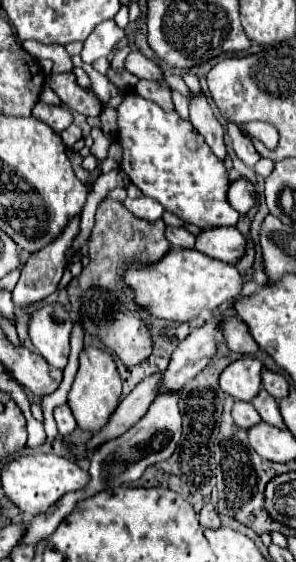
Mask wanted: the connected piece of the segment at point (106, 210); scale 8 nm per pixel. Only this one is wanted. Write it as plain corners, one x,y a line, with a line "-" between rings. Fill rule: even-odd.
104,198
98,206
96,224
92,228
92,238
88,242
90,264
68,286
70,306
76,310
84,330
92,336
98,336
104,342
104,346
110,348
126,366
140,364
150,356
152,338
148,334
146,324
138,322
140,320
138,310
136,312
128,310
138,306
134,304
134,296
130,294
130,288
122,282
122,270
126,270
126,264
130,260
154,262
162,258
162,254
170,250
170,244
164,238
164,228
166,224
162,220
146,222
146,220
134,218
122,206
122,202
-
130,314
136,314
136,316
132,318

